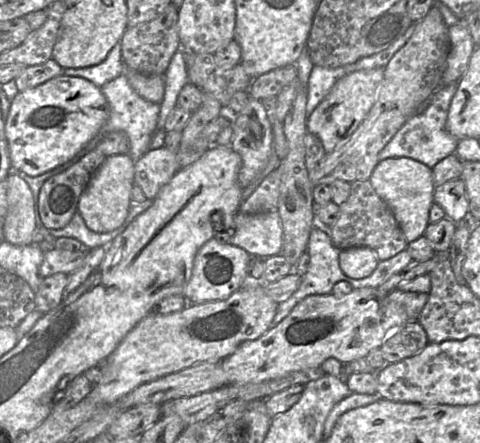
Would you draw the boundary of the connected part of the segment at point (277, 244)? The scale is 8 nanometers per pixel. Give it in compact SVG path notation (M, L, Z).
M278 211L247 214L238 212L233 219L234 235L230 244L250 255L268 258L279 255L283 246L283 227Z

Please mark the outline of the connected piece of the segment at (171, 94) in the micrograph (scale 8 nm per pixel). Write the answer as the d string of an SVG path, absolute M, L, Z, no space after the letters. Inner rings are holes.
M179 47L173 55L165 73L165 93L163 101L160 104L156 131L164 129L168 116L177 106L177 99L180 91L188 82L187 66Z

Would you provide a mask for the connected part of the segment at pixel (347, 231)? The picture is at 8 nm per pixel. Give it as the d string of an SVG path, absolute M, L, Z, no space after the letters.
M370 180L354 181L350 187L348 199L339 206L337 222L327 228L332 243L340 250L369 247L377 253L379 261L388 260L404 251L408 242L391 209L376 193Z

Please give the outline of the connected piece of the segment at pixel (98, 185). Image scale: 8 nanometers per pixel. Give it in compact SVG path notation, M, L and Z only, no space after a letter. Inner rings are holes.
M117 154L105 159L93 174L78 203L78 212L90 230L97 233L111 232L124 223L132 205L134 168L135 162L128 154Z

